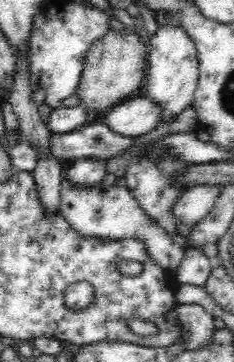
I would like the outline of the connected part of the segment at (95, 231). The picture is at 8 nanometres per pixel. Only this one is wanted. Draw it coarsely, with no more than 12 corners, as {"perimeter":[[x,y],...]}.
{"perimeter":[[124,187],[75,188],[60,214],[81,237],[143,242],[176,274],[187,248]]}

